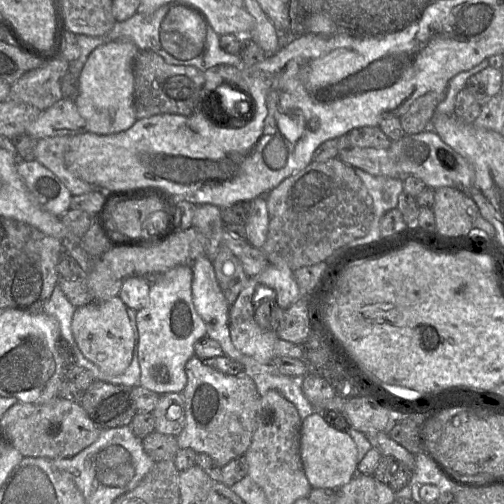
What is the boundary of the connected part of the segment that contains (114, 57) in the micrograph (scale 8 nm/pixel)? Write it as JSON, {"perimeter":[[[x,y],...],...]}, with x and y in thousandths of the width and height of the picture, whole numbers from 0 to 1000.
{"perimeter":[[[220,81],[190,93],[173,115],[157,151],[149,204],[177,262],[196,268],[238,264],[274,238],[266,212],[264,129],[276,101],[260,81]]]}

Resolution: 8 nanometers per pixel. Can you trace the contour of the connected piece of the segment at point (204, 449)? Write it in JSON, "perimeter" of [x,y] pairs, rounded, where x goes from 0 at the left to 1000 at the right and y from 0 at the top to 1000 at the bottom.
{"perimeter":[[[389,704],[369,724],[371,762],[359,780],[367,798],[367,845],[351,865],[355,891],[411,901],[437,927],[482,905],[508,849],[516,784],[496,744],[452,746],[409,724]]]}

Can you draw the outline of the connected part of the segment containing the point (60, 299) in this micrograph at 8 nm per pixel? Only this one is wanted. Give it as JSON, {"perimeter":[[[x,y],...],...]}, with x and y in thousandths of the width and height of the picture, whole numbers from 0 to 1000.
{"perimeter":[[[113,563],[99,591],[87,603],[83,617],[115,637],[121,675],[129,675],[139,688],[143,688],[141,685],[151,685],[155,688],[141,649],[149,615],[149,607],[141,603]]]}

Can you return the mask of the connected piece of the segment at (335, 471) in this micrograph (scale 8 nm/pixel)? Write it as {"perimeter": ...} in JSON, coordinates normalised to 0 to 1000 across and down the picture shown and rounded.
{"perimeter":[[[637,815],[599,833],[593,865],[595,911],[619,968],[669,974],[708,940],[708,887],[696,865],[653,845]]]}

